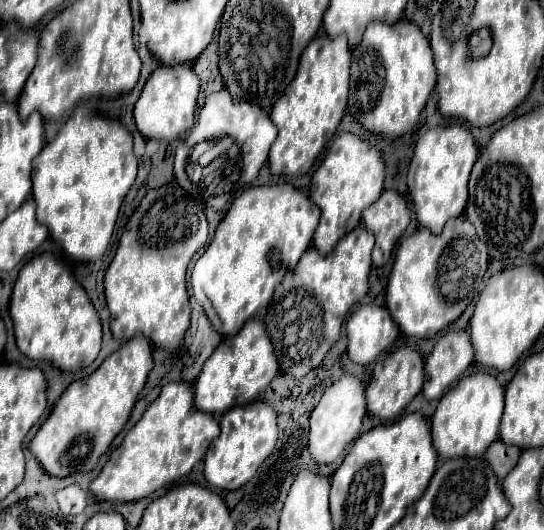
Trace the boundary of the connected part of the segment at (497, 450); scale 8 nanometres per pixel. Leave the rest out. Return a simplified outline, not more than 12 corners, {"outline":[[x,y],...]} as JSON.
{"outline":[[497,439],[487,463],[503,479],[519,461],[521,449]]}

